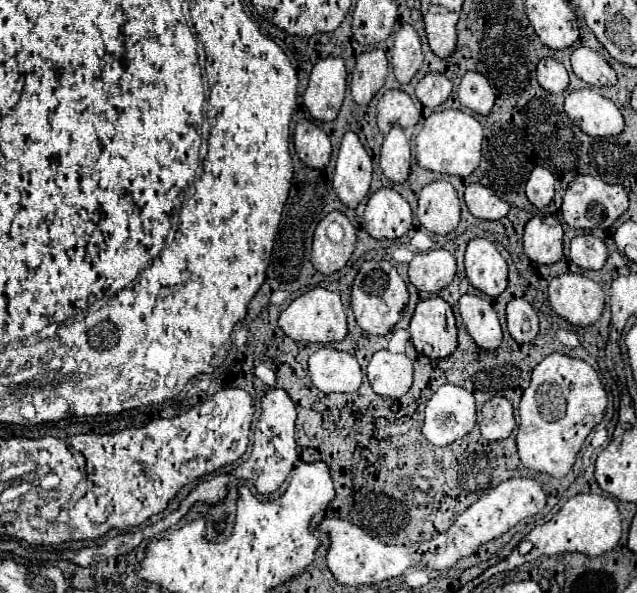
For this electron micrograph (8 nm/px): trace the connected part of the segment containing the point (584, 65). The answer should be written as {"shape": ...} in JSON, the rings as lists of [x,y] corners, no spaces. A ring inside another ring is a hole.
{"shape":[[[576,48],[572,52],[572,70],[592,86],[616,86],[618,82],[618,76],[606,58],[590,48]]]}

